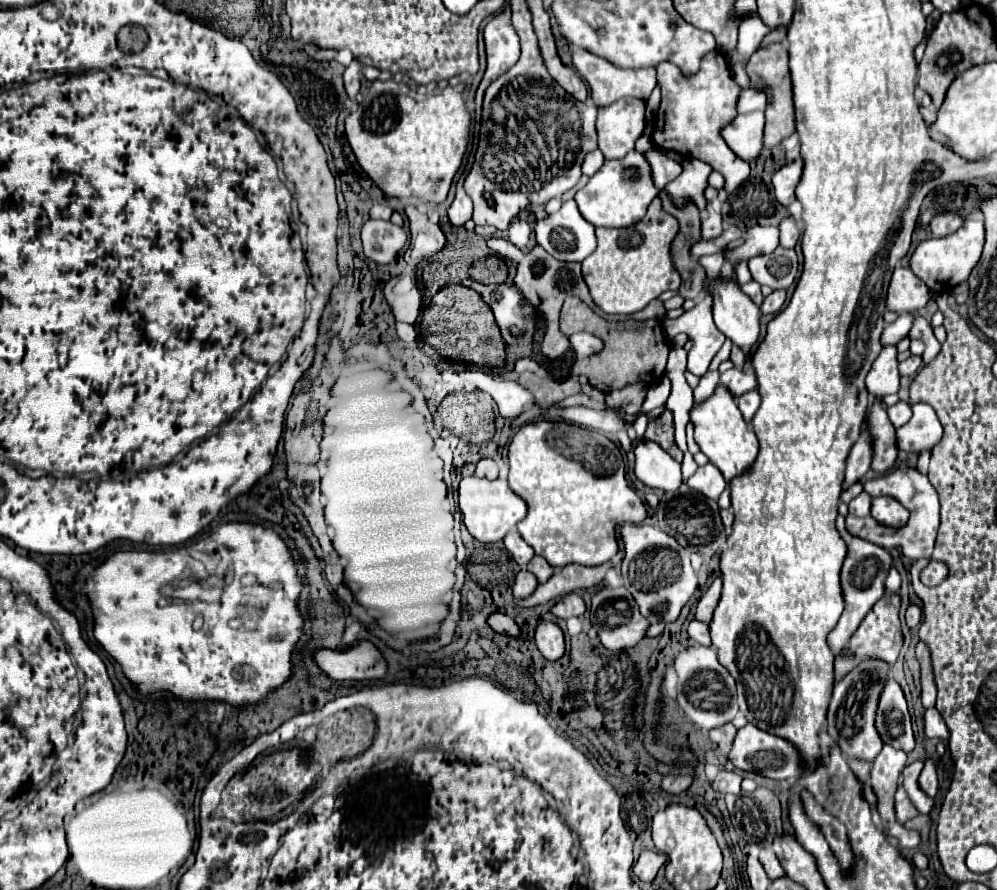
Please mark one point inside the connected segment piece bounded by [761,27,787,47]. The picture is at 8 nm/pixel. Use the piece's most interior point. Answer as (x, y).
(777, 35)

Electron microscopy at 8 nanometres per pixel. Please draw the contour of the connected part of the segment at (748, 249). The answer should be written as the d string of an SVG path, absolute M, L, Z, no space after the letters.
M753 227L749 229L749 239L733 249L733 251L725 251L725 257L737 265L737 261L743 259L751 259L755 255L769 255L779 247L779 227Z

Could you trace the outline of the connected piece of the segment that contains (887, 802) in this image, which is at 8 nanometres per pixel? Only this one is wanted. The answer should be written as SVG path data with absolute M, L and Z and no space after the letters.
M883 745L881 753L877 755L877 759L873 761L873 769L871 769L871 785L877 793L879 799L879 815L881 821L885 823L885 829L893 829L897 825L895 819L895 807L893 807L893 795L897 791L897 777L901 773L901 769L905 767L907 761L907 753L893 749L889 745Z

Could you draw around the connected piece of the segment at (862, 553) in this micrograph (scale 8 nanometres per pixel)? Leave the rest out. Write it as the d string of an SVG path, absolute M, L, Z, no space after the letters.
M837 517L837 529L843 537L843 541L847 543L847 557L841 569L841 587L845 593L845 611L841 615L841 621L837 623L837 627L829 633L829 647L831 651L837 655L841 653L841 649L845 647L845 643L849 641L849 637L855 633L855 629L859 627L859 623L863 621L863 617L867 615L867 611L873 607L873 603L877 603L883 593L885 593L885 577L889 573L891 567L891 553L871 541L865 541L861 537L855 537L847 531L845 527L845 517Z

